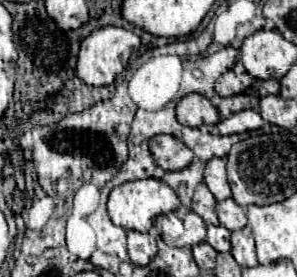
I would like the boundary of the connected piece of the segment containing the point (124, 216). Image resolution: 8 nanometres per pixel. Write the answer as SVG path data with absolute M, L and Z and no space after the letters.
M139 179L139 181L129 181L129 183L123 183L119 187L115 187L111 193L109 193L109 203L107 203L107 211L109 211L109 217L111 221L117 225L117 227L123 227L123 229L133 229L133 231L139 231L139 233L147 233L157 215L163 215L163 213L169 213L169 211L175 211L179 207L179 197L175 195L175 191L165 185L163 181L159 179Z

